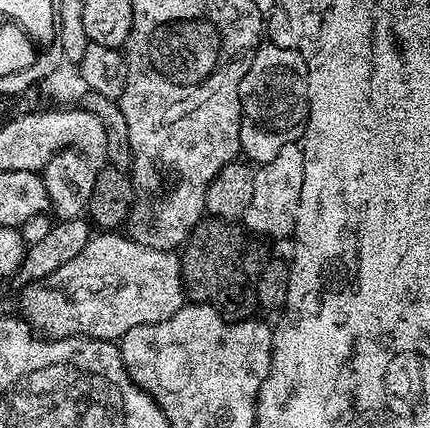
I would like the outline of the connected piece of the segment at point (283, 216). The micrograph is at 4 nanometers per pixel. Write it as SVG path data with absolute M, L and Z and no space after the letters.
M299 142L282 145L277 155L255 168L254 193L250 197L250 209L246 209L242 223L253 236L261 240L284 239L293 234L298 221L298 201L302 197L302 173L304 149Z

